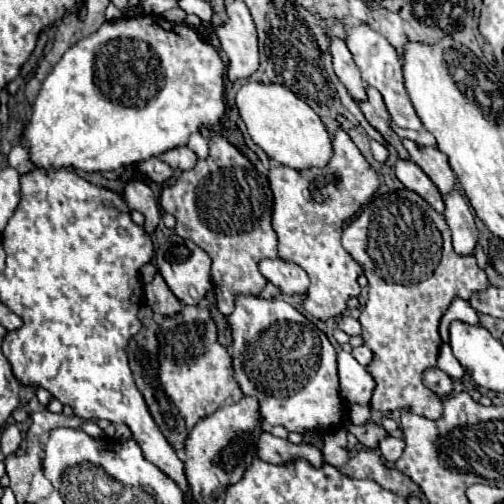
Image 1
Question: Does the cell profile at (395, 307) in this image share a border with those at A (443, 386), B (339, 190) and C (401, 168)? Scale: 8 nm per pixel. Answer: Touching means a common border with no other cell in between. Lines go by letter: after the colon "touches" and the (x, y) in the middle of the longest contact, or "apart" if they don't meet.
A: touches (427, 385)
B: touches (344, 228)
C: touches (424, 199)

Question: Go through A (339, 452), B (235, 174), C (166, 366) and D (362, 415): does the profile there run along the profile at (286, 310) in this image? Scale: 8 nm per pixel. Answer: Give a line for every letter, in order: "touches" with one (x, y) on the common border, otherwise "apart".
A: touches (334, 428)
B: touches (237, 297)
C: touches (234, 372)
D: touches (346, 413)

